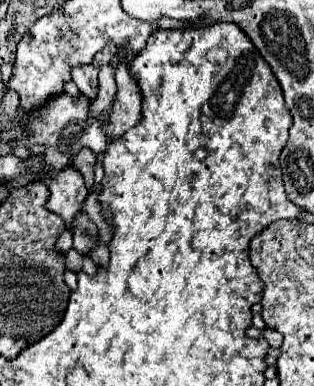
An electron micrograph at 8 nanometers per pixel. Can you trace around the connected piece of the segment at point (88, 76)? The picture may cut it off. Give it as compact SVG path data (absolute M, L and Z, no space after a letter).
M79 66L73 72L73 82L77 88L89 98L89 102L95 102L97 92L99 92L99 82L97 82L97 68L95 66Z

